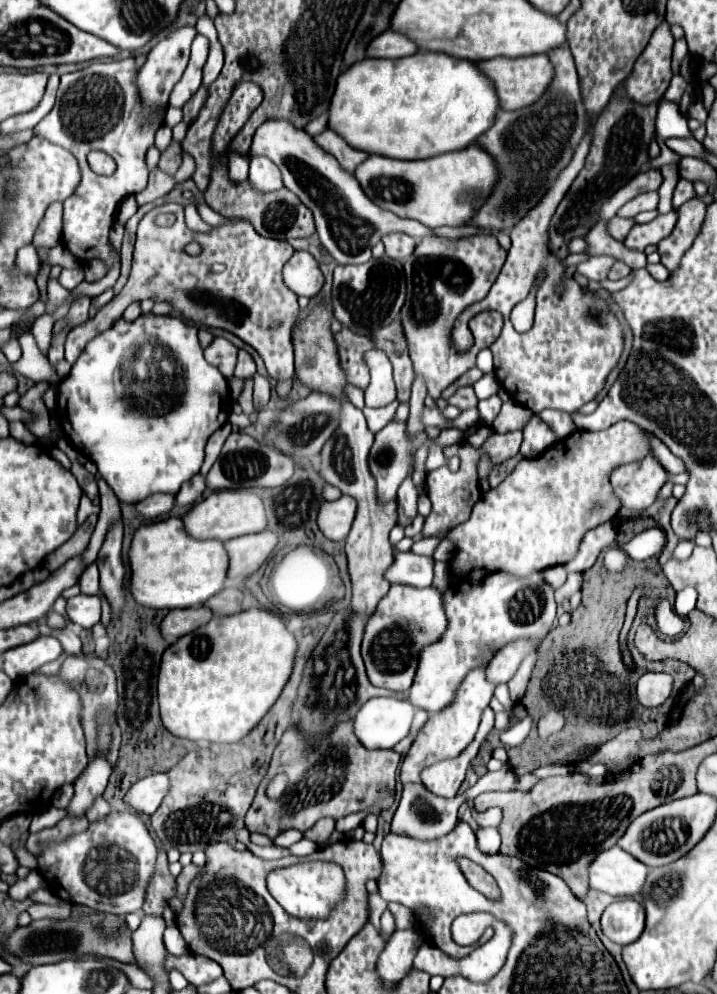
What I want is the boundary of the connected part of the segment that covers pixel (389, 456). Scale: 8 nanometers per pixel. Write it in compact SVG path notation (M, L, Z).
M390 421L380 433L376 433L376 439L374 439L374 445L370 449L370 457L368 457L368 463L370 463L370 469L372 469L372 475L376 477L376 483L378 483L378 493L380 493L380 499L382 501L388 501L388 499L394 499L396 497L396 491L398 487L402 485L402 481L408 477L410 469L412 469L412 459L416 455L416 451L428 441L428 435L424 431L416 433L416 435L410 435L406 431L406 423L396 423L396 421Z

